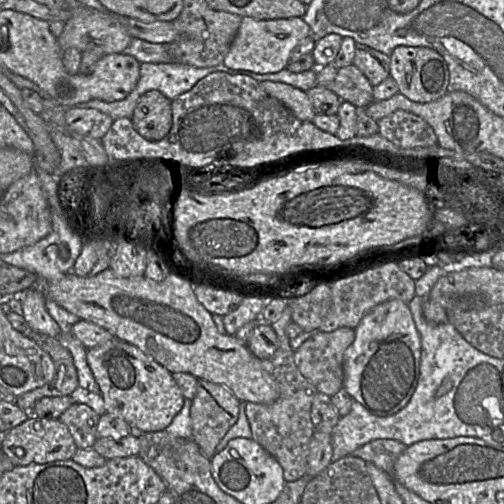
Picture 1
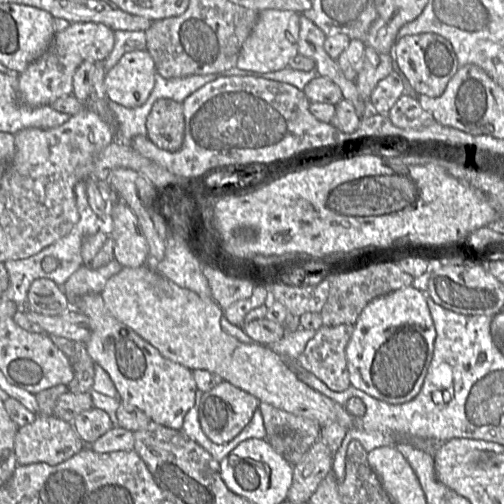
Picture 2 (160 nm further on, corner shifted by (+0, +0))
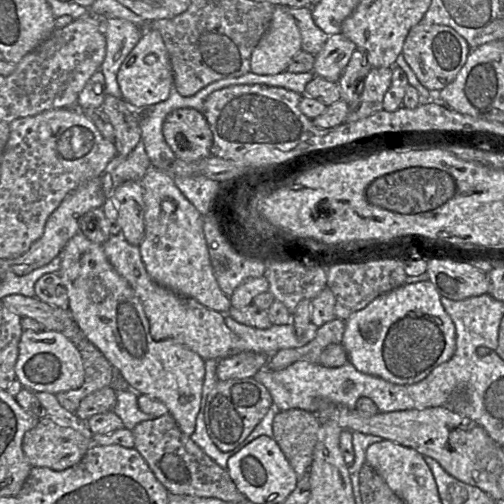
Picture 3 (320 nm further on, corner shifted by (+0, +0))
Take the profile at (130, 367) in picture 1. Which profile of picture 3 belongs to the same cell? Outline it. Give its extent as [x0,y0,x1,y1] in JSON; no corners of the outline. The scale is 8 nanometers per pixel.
[58,232,206,437]

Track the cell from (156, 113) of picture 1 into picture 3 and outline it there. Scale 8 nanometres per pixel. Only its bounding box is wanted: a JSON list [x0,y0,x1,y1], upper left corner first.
[162,108,213,162]

